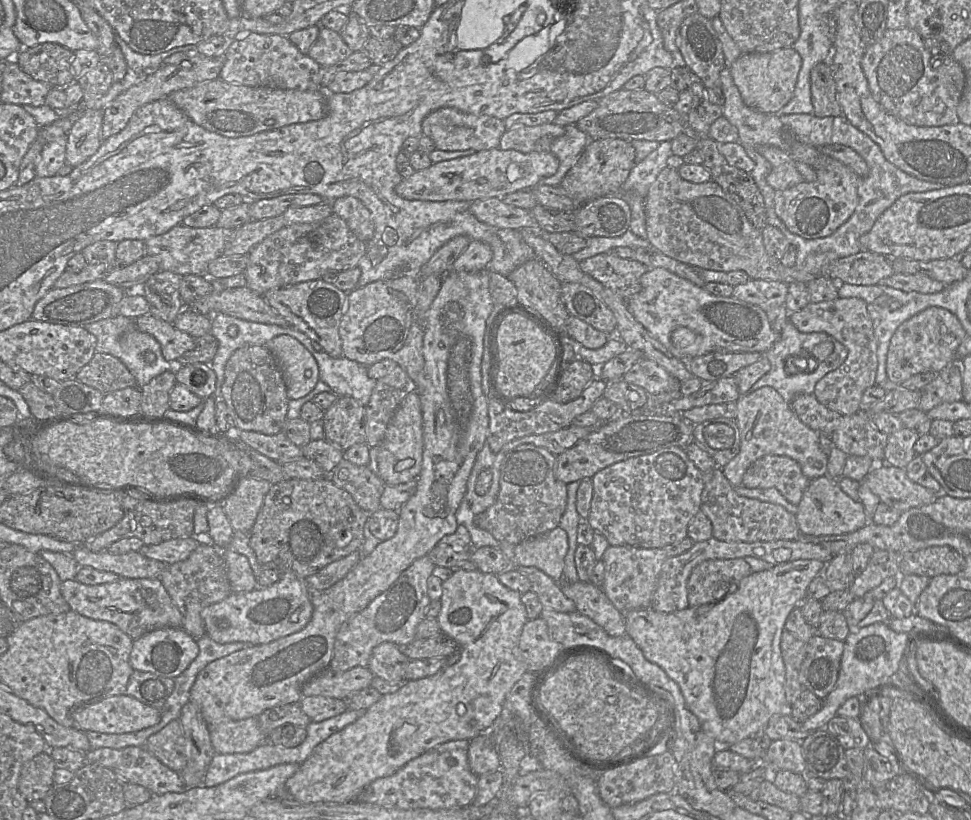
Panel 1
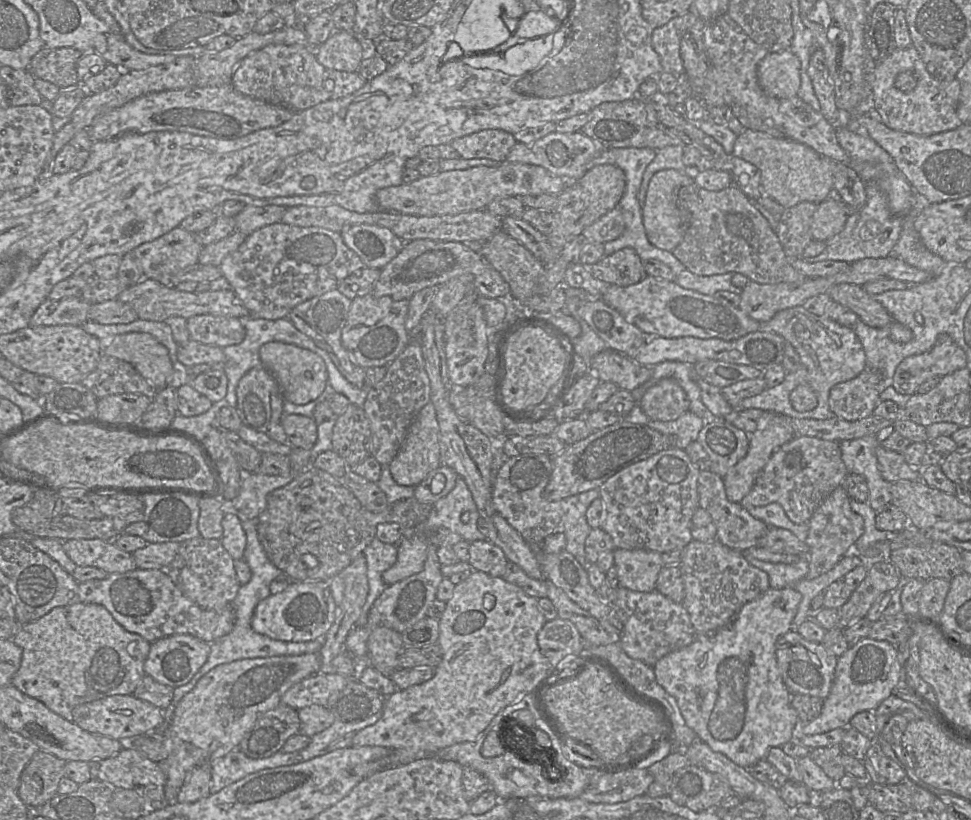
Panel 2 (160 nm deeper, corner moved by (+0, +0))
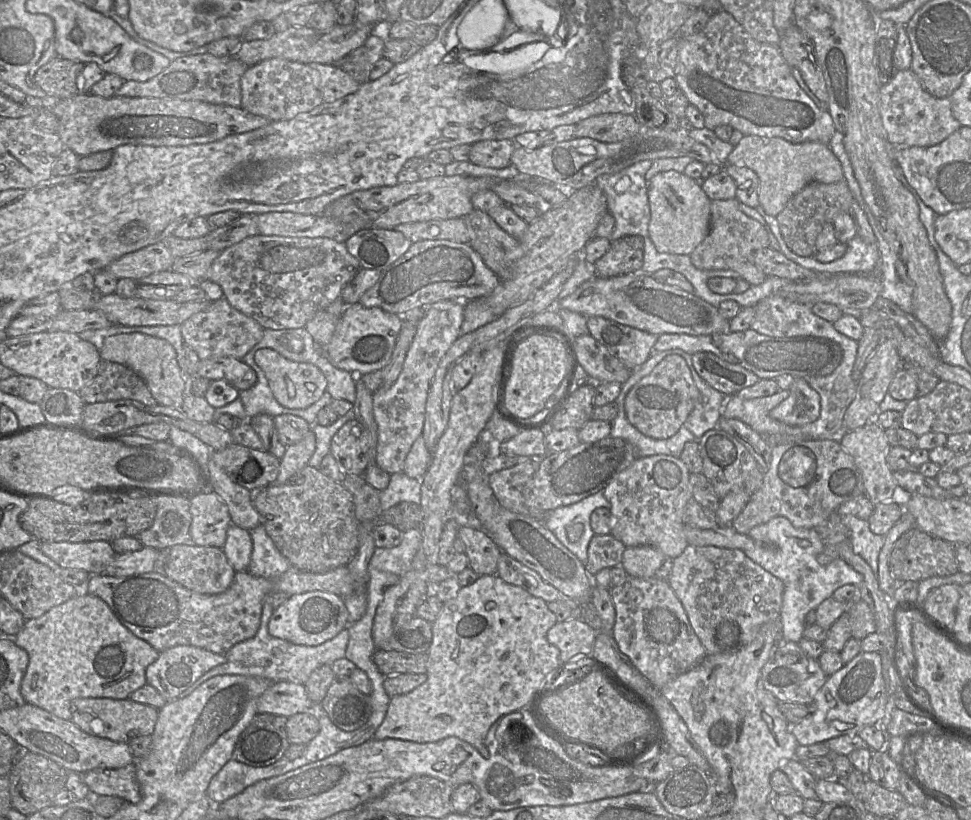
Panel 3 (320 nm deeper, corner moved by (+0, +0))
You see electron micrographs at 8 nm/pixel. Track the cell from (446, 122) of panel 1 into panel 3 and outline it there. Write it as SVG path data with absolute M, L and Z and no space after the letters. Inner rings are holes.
M514 139L478 141L471 145L469 161L483 167L505 168L511 165L515 148Z

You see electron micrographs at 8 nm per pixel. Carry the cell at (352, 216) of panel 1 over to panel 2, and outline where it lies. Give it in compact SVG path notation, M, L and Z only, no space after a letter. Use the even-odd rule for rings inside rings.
M357 224L345 226L340 232L344 243L354 251L366 267L382 269L403 248L404 241L390 229L378 225Z

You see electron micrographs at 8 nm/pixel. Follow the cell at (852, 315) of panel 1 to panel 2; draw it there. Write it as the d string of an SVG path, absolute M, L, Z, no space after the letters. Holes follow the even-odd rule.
M865 368L857 377L833 386L829 393L829 407L839 418L854 421L873 415L882 400L880 393L888 381L877 371Z

